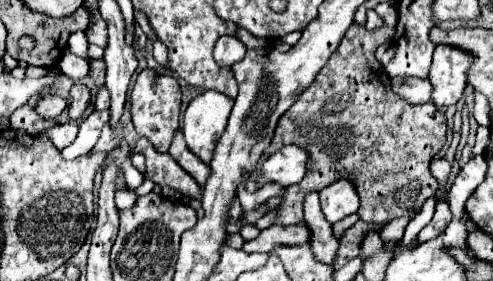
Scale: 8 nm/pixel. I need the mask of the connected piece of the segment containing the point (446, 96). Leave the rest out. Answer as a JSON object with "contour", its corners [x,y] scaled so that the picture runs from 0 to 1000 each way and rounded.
{"contour":[[[913,157],[884,164],[876,242],[868,263],[868,285],[880,306],[876,356],[884,377],[929,370],[929,356],[941,342],[941,313],[949,292],[945,263],[961,221],[966,206],[937,171]]]}

